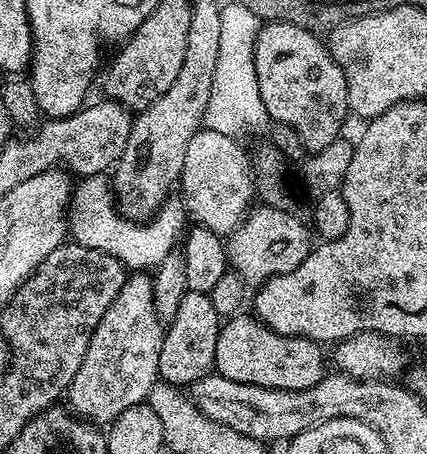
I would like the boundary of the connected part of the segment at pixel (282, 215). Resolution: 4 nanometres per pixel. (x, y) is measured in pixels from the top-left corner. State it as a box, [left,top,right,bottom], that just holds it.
[227,205,310,285]

